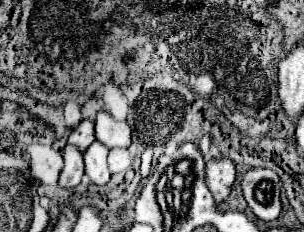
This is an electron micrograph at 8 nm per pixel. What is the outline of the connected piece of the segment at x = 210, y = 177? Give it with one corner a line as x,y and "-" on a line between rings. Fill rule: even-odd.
229,158
209,160
205,164
205,182
217,204
225,202
231,194
231,184
235,180
235,164

